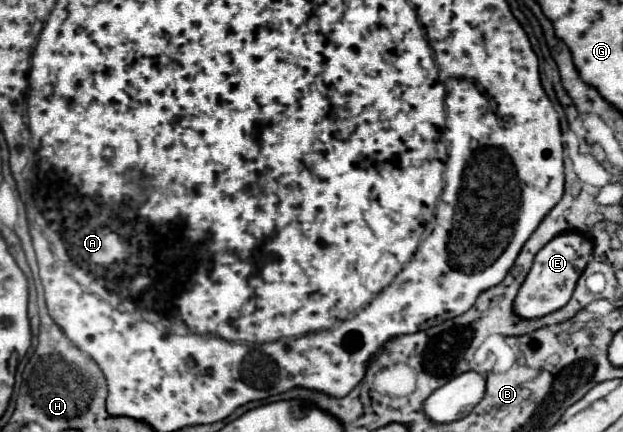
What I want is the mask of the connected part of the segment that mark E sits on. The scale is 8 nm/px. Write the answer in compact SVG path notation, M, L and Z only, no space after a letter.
M567 230L555 236L551 242L547 242L535 256L531 272L527 274L517 298L515 298L515 312L523 318L541 318L553 310L559 310L565 306L577 286L579 276L587 268L591 256L593 256L595 242L587 238L579 230Z

